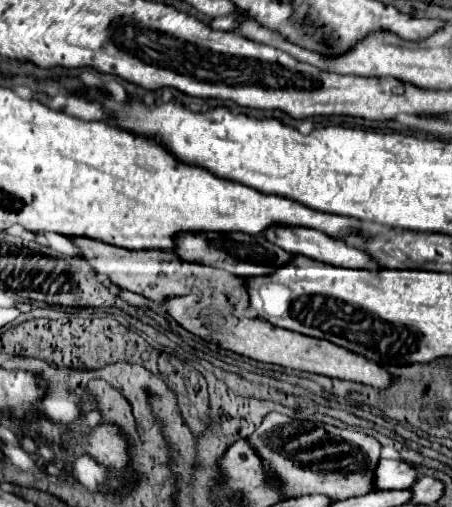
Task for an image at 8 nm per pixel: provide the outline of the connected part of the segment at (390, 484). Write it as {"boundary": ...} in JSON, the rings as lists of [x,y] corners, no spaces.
{"boundary":[[[381,458],[375,470],[377,490],[403,490],[411,488],[417,480],[417,468],[405,460],[385,460]]]}

